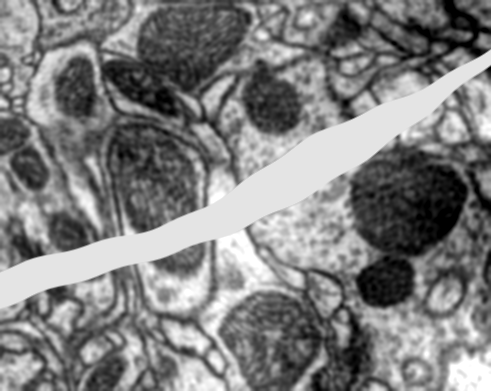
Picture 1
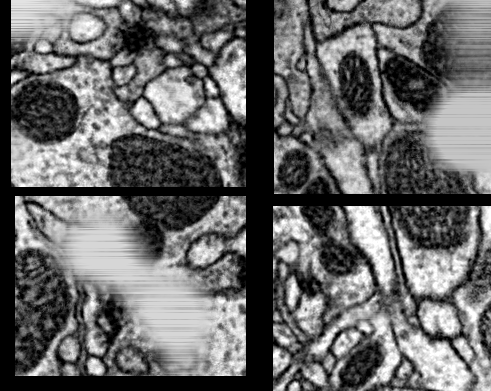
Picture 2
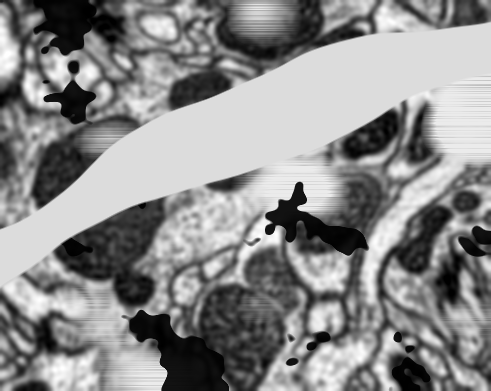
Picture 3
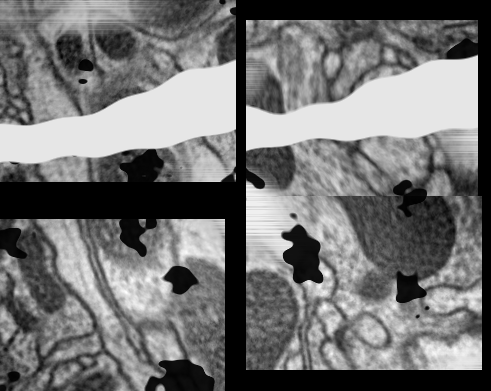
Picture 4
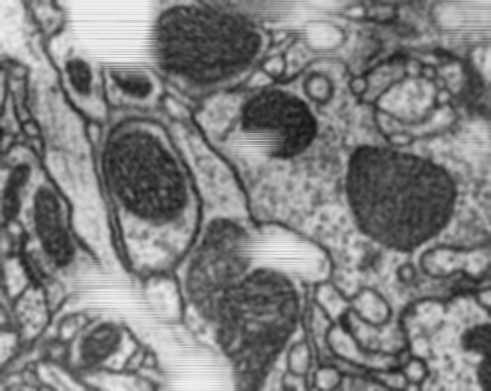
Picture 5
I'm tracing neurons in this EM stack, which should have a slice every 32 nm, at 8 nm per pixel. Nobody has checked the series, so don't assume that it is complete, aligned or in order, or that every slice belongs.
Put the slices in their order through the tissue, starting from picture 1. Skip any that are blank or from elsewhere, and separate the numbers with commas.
1, 2, 3, 4, 5

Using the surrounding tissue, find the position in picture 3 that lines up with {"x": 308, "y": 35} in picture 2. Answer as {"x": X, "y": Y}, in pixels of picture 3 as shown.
{"x": 448, "y": 20}

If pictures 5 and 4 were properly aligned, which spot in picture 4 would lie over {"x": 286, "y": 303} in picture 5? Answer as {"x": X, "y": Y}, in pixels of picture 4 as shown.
{"x": 285, "y": 310}

